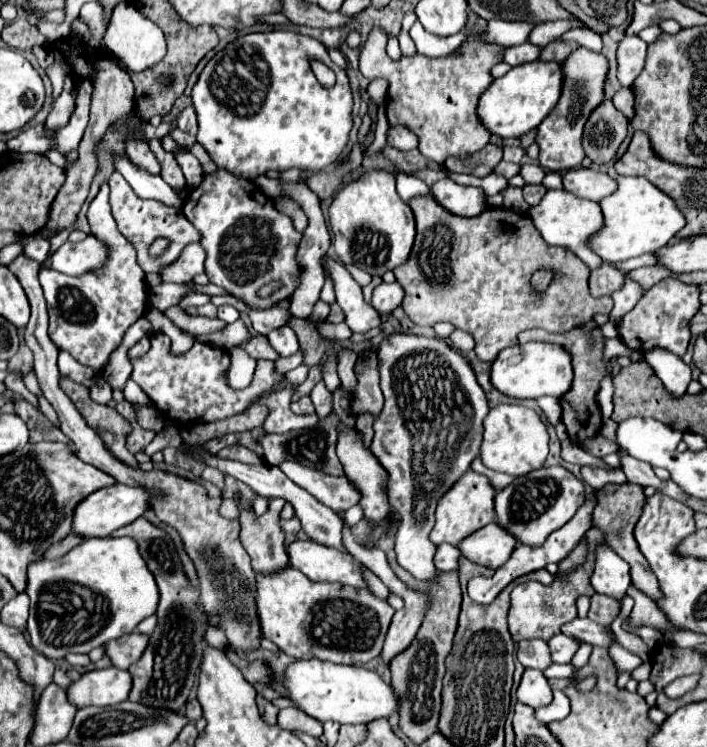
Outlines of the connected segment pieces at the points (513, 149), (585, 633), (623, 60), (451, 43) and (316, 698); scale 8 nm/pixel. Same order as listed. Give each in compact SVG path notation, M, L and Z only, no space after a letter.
M503 146L503 157L505 161L520 164L525 155L525 150L521 146Z
M575 618L567 624L563 624L561 632L565 636L571 636L571 638L581 640L581 642L589 642L593 646L607 648L611 644L611 638L607 636L607 628L597 624L597 622L591 622L589 618Z
M625 36L625 40L619 42L617 78L623 88L629 88L643 70L645 52L647 52L647 42L643 42L639 36Z
M417 20L411 28L411 38L417 46L417 50L425 56L445 56L451 54L463 40L465 40L465 30L453 34L453 36L441 37L433 36L429 32L425 32L425 28L421 26L421 22Z
M299 660L291 664L285 672L285 688L291 700L311 718L319 722L339 722L339 724L369 724L377 718L389 718L393 712L399 710L399 696L391 684L387 684L375 670L367 670L363 666L345 666L333 664L323 660Z

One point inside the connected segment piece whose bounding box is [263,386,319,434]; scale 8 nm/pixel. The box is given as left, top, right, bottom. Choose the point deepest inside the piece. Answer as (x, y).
(281, 420)

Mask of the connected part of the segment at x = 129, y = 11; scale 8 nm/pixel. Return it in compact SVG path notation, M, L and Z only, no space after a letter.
M121 2L113 10L111 24L109 24L101 44L103 44L103 50L117 56L127 66L129 74L143 72L143 70L155 66L159 60L163 60L163 56L167 52L167 42L165 42L163 30L153 20L143 16L131 2Z

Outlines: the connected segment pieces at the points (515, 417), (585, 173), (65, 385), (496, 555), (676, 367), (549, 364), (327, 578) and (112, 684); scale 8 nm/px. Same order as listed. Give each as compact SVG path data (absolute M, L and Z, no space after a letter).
M499 404L489 410L483 426L485 434L481 444L481 460L487 468L505 472L509 476L523 476L543 466L549 454L549 434L547 426L541 422L541 416L535 410L517 404Z
M573 168L563 174L563 188L579 198L589 198L599 202L617 190L617 182L615 178L607 176L601 170Z
M67 376L61 378L61 388L73 400L75 408L81 412L81 416L87 420L87 424L105 440L105 446L119 460L125 460L125 464L137 466L135 456L131 456L129 450L125 448L125 438L133 430L131 422L125 420L115 408L93 402L89 396L89 388L85 388L79 382L73 382Z
M491 522L485 528L467 536L459 544L459 550L465 558L475 560L481 566L499 568L509 560L515 546L515 536L509 534L505 528L497 528L497 522Z
M661 348L647 352L645 358L647 358L647 364L653 368L653 372L657 374L657 378L663 382L665 390L673 398L685 396L687 386L691 382L691 368L681 358L673 356L673 352L669 354Z
M527 342L505 348L493 362L491 382L499 392L513 398L541 398L541 396L561 398L563 394L569 392L573 382L571 354L563 346L549 342Z
M313 540L293 542L289 548L289 564L305 572L315 582L341 582L353 588L367 588L363 564L349 552L317 544Z
M113 666L103 670L85 672L77 682L69 686L69 700L77 708L85 706L111 706L123 702L131 692L131 674Z

